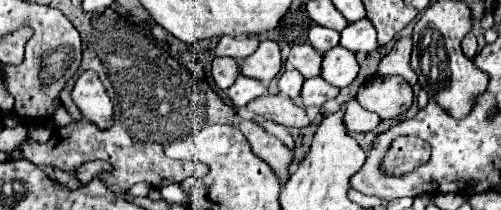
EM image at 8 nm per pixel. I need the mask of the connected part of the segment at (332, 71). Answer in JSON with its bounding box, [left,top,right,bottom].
[320,45,358,89]

